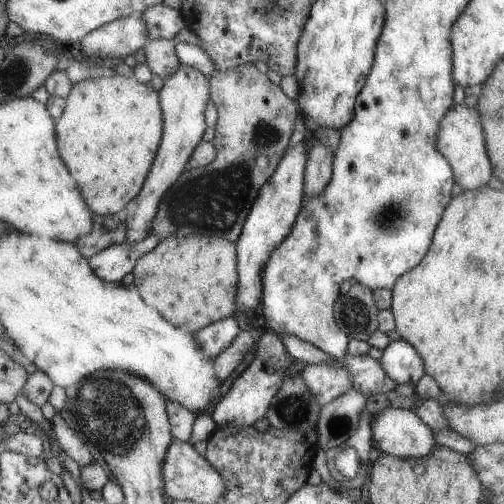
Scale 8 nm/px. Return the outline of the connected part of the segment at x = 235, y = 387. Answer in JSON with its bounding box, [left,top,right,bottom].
[210,328,287,429]

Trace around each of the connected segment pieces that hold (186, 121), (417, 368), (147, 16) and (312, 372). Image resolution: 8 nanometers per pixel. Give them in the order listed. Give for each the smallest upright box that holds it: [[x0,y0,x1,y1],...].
[[124,64,209,244],[378,339,425,386],[137,2,187,43],[298,363,351,405]]

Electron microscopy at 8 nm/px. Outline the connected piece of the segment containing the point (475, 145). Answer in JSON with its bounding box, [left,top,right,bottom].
[436,104,491,191]

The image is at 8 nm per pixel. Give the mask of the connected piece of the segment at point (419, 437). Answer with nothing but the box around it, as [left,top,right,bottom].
[370,408,437,458]

